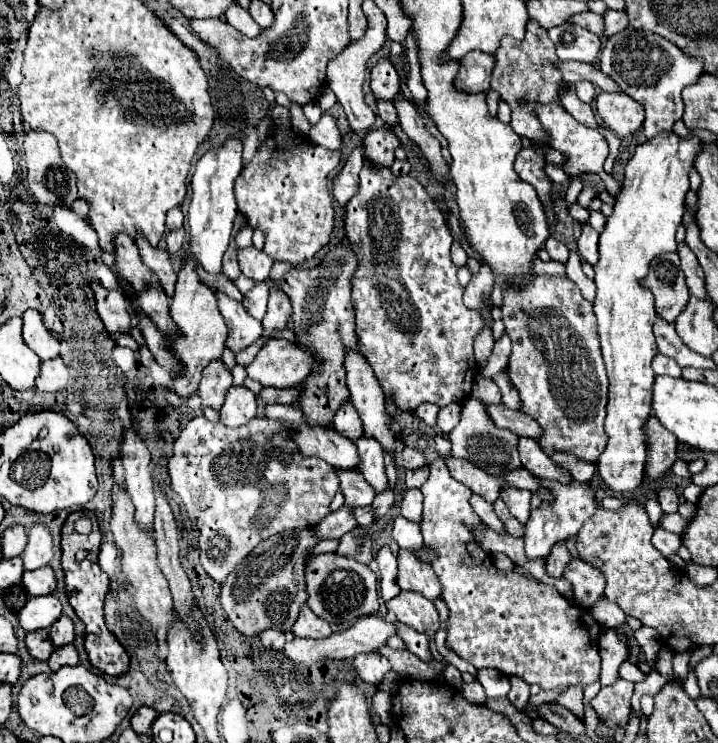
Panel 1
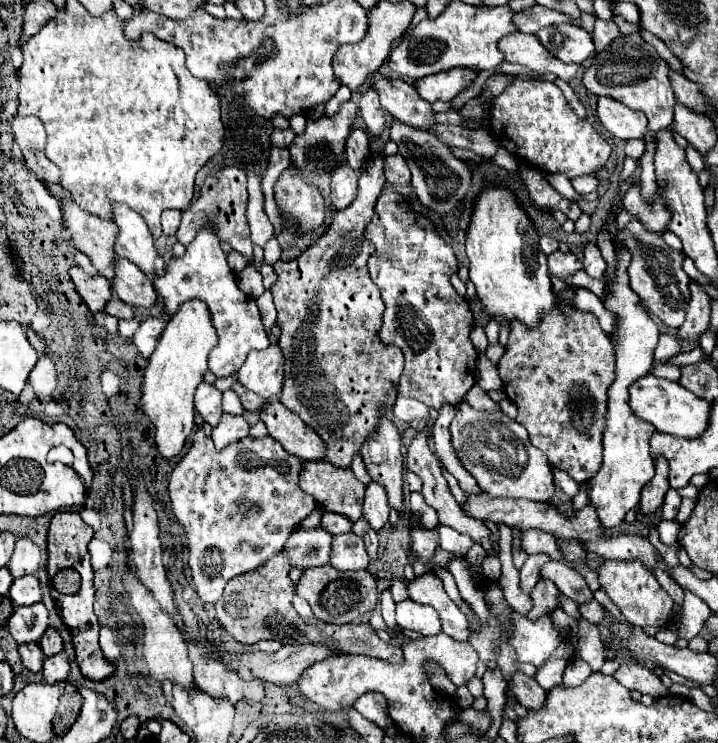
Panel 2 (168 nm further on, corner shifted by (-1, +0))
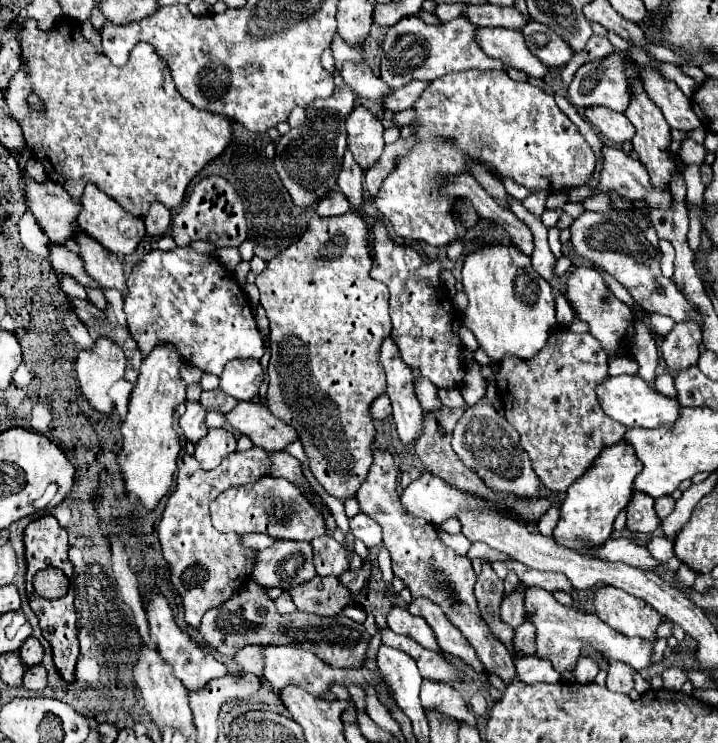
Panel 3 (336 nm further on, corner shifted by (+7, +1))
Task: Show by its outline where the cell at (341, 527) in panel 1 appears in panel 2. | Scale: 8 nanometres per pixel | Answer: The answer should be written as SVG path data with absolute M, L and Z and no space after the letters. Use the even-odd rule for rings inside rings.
M316 527L310 531L296 531L284 545L284 555L290 561L290 567L300 567L302 571L330 561L330 543L332 535Z

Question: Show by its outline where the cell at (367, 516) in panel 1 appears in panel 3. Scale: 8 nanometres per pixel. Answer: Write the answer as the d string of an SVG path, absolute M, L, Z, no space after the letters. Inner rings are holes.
M274 476L262 478L254 486L228 488L210 504L212 524L220 532L266 532L278 540L306 540L324 536L328 526L322 514L290 482Z

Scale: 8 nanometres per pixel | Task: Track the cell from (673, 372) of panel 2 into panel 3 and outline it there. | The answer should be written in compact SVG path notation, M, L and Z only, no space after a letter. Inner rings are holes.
M664 372L660 376L656 376L656 388L662 392L662 394L670 394L670 396L676 396L676 388L674 388L674 378L670 372Z

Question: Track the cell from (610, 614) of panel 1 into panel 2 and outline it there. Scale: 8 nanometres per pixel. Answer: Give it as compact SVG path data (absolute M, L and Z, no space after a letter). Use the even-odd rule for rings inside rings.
M596 599L578 605L578 609L580 609L580 613L582 613L582 619L586 619L586 621L590 621L590 623L600 623L600 621L604 619L604 615L606 615L604 607L602 607Z

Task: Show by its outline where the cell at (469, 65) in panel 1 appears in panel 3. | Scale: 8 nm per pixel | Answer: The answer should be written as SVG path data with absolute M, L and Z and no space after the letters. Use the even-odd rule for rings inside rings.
M412 80L406 86L398 88L392 92L390 98L386 98L386 102L382 104L384 110L406 110L406 108L414 108L414 104L418 102L418 98L422 96L422 92L428 88L428 82L422 80Z

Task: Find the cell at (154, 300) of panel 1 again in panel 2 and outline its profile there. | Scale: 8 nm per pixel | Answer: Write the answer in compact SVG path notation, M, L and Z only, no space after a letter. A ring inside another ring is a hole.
M126 259L114 261L112 293L132 307L156 305L156 291L152 287L152 279L146 277L138 267L134 267L134 263Z

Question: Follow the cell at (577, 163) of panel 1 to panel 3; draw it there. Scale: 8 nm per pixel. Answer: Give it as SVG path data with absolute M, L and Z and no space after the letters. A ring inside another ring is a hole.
M464 70L436 78L414 110L420 142L408 156L400 158L376 196L378 210L402 238L426 240L434 246L458 238L456 216L452 216L454 198L438 194L438 174L466 170L466 158L494 166L500 176L510 176L532 192L580 186L596 166L592 148L558 108L554 96L530 82L512 80L506 70ZM442 136L452 136L454 144L440 142Z

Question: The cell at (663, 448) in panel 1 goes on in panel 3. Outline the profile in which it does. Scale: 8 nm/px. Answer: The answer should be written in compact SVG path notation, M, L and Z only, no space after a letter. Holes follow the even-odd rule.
M634 492L630 504L626 506L628 522L626 528L632 532L654 532L660 524L658 516L654 514L654 498L644 492Z

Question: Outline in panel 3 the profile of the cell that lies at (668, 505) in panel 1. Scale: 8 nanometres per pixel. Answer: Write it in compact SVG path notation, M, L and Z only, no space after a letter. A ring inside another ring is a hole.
M662 496L662 498L658 498L658 500L656 500L654 508L656 508L658 518L660 518L660 520L664 520L664 518L674 510L674 498L672 498L672 496Z

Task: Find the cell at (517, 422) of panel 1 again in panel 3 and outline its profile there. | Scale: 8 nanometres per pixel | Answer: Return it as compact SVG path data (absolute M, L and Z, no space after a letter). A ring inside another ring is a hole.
M438 390L438 396L442 398L442 404L448 408L466 408L460 390Z

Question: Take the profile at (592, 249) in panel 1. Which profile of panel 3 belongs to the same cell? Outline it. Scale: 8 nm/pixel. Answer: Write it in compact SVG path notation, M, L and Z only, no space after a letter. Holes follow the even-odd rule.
M576 266L576 270L570 274L566 286L568 286L568 290L566 290L564 296L568 298L574 314L580 320L586 320L590 324L590 334L594 334L594 338L598 338L598 342L602 344L606 354L610 354L610 358L620 356L618 350L624 344L626 328L634 320L632 310L624 302L620 302L618 298L614 298L610 294L602 276L592 266Z

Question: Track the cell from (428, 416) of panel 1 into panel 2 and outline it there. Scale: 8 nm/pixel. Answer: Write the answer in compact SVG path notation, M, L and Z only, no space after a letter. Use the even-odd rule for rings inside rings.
M398 397L392 409L396 419L402 421L414 421L414 419L428 419L428 407L424 403L418 403L416 399L406 399L406 397Z

